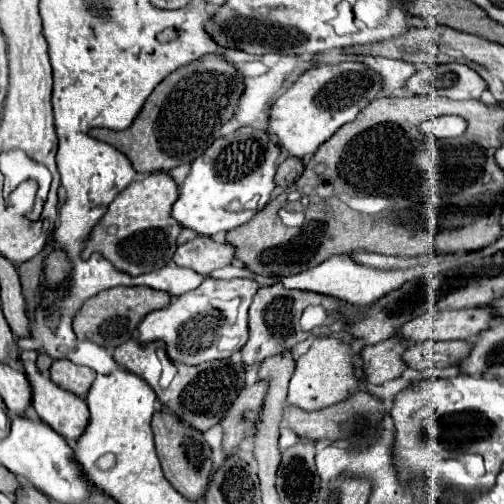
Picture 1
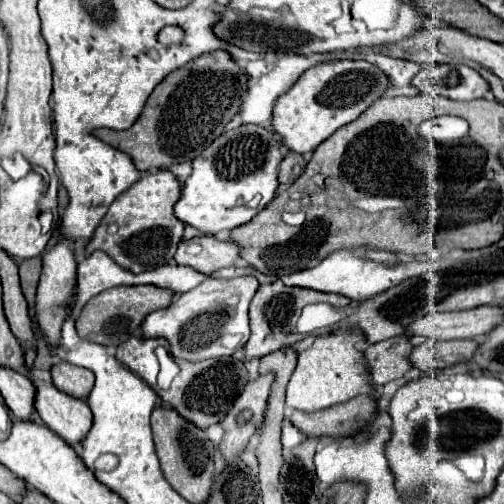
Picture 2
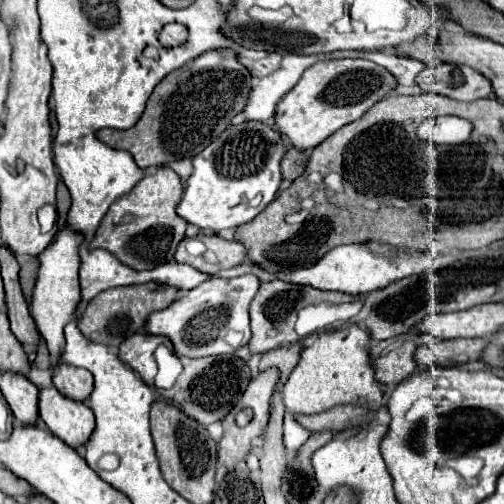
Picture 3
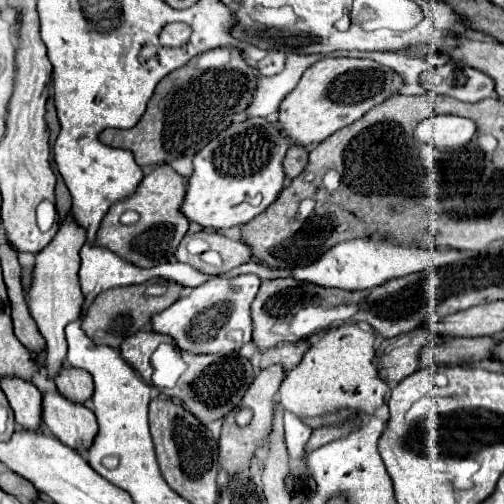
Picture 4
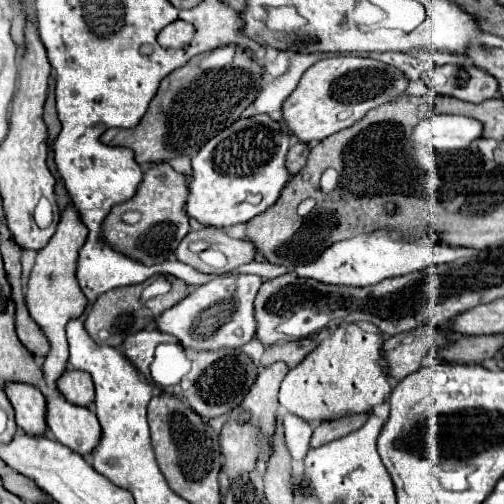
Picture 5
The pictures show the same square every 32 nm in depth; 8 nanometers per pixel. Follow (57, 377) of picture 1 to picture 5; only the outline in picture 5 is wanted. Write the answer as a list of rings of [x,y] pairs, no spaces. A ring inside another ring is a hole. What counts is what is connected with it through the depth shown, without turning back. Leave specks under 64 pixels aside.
[[[66,370],[64,376],[58,380],[58,390],[68,402],[76,406],[90,406],[96,394],[92,378],[80,370]]]

